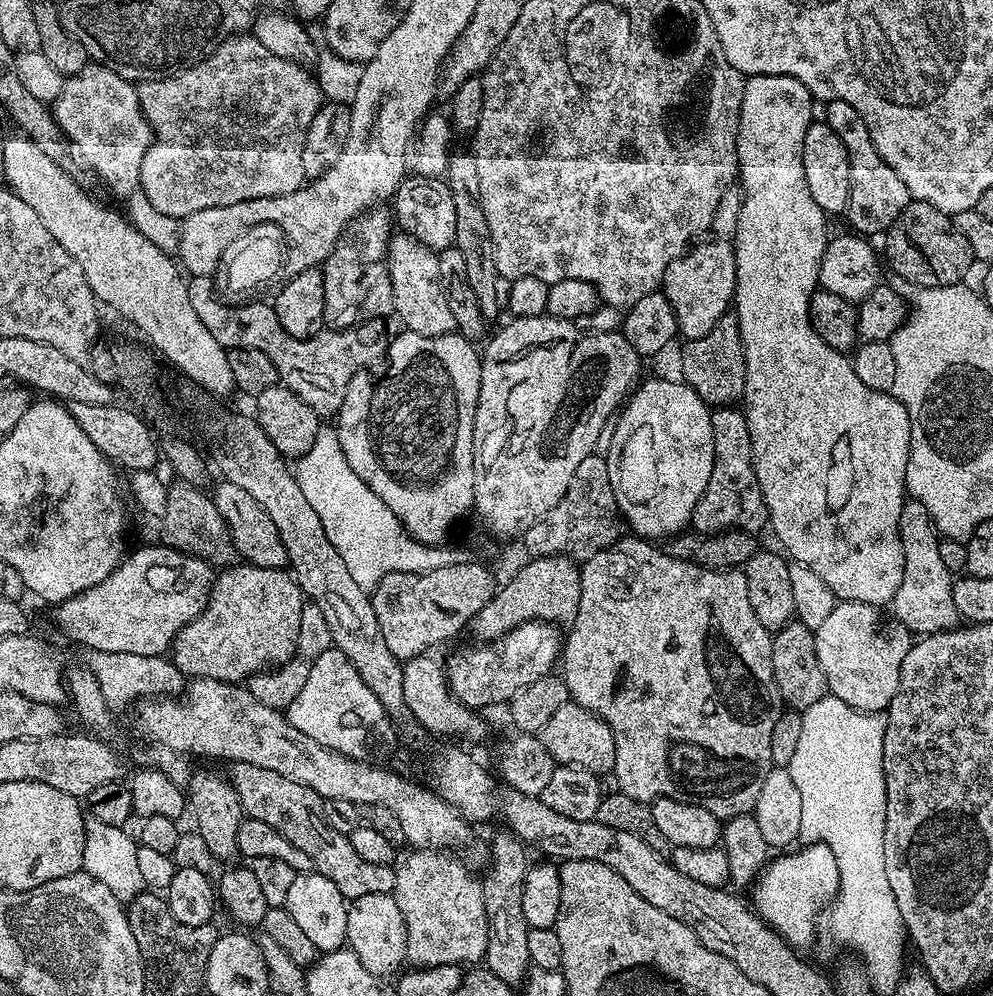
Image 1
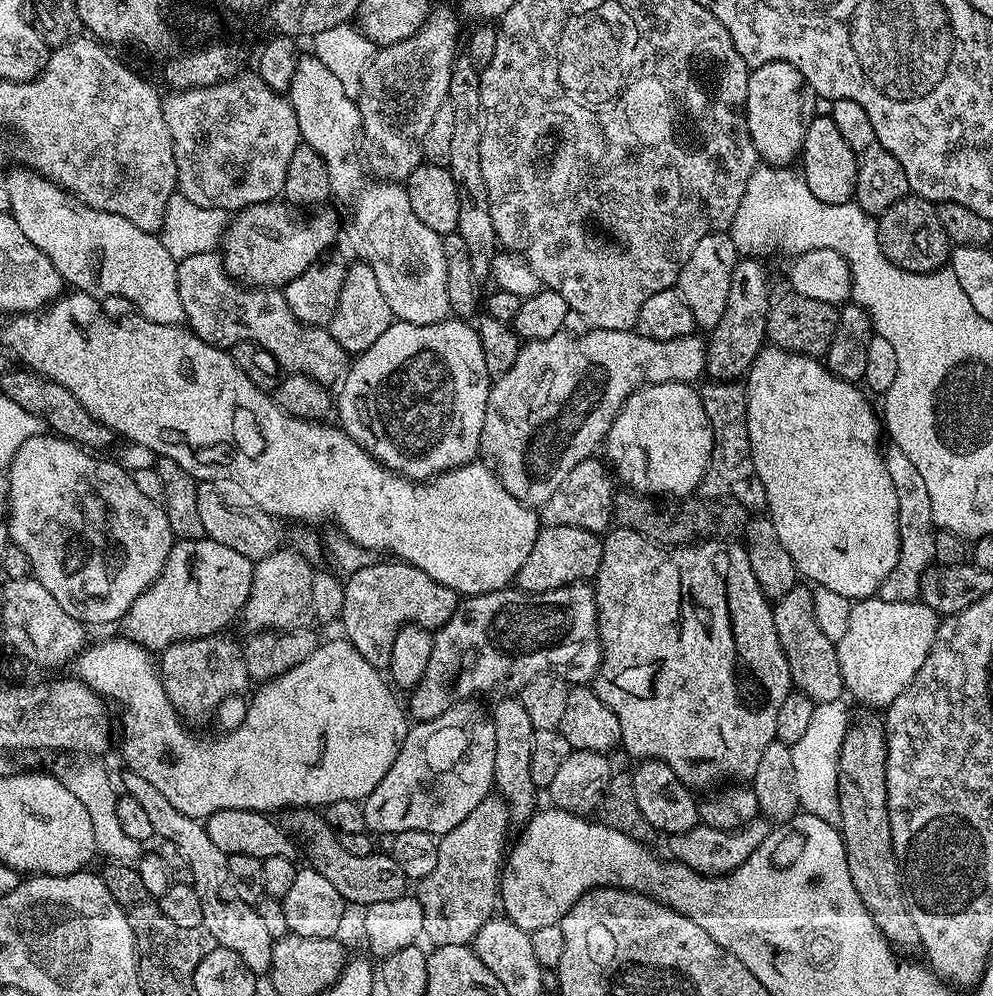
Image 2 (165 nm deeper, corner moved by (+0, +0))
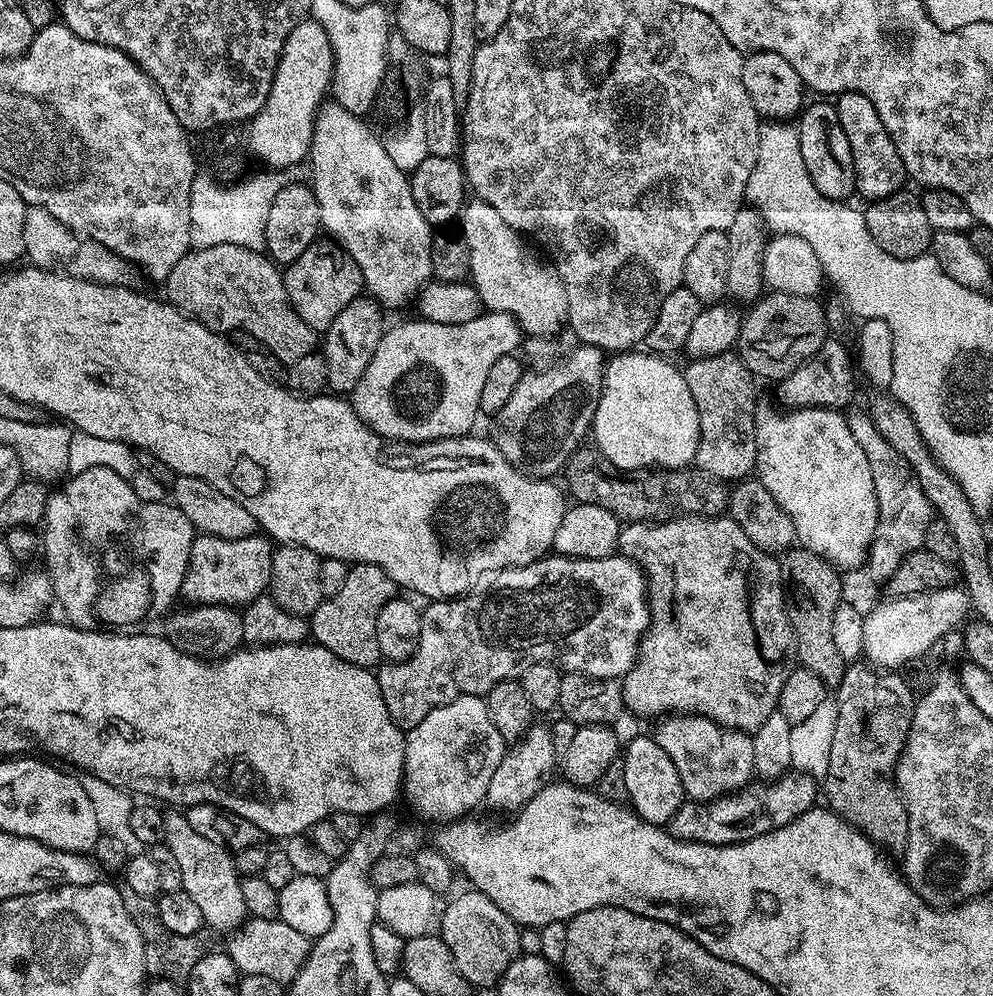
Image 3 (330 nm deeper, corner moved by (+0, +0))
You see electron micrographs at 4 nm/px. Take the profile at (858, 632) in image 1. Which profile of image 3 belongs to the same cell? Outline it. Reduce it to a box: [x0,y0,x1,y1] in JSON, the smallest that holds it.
[862,586,970,670]

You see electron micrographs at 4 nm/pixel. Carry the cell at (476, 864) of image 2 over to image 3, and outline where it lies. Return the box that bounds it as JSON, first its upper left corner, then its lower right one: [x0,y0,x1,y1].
[486,723,558,814]

